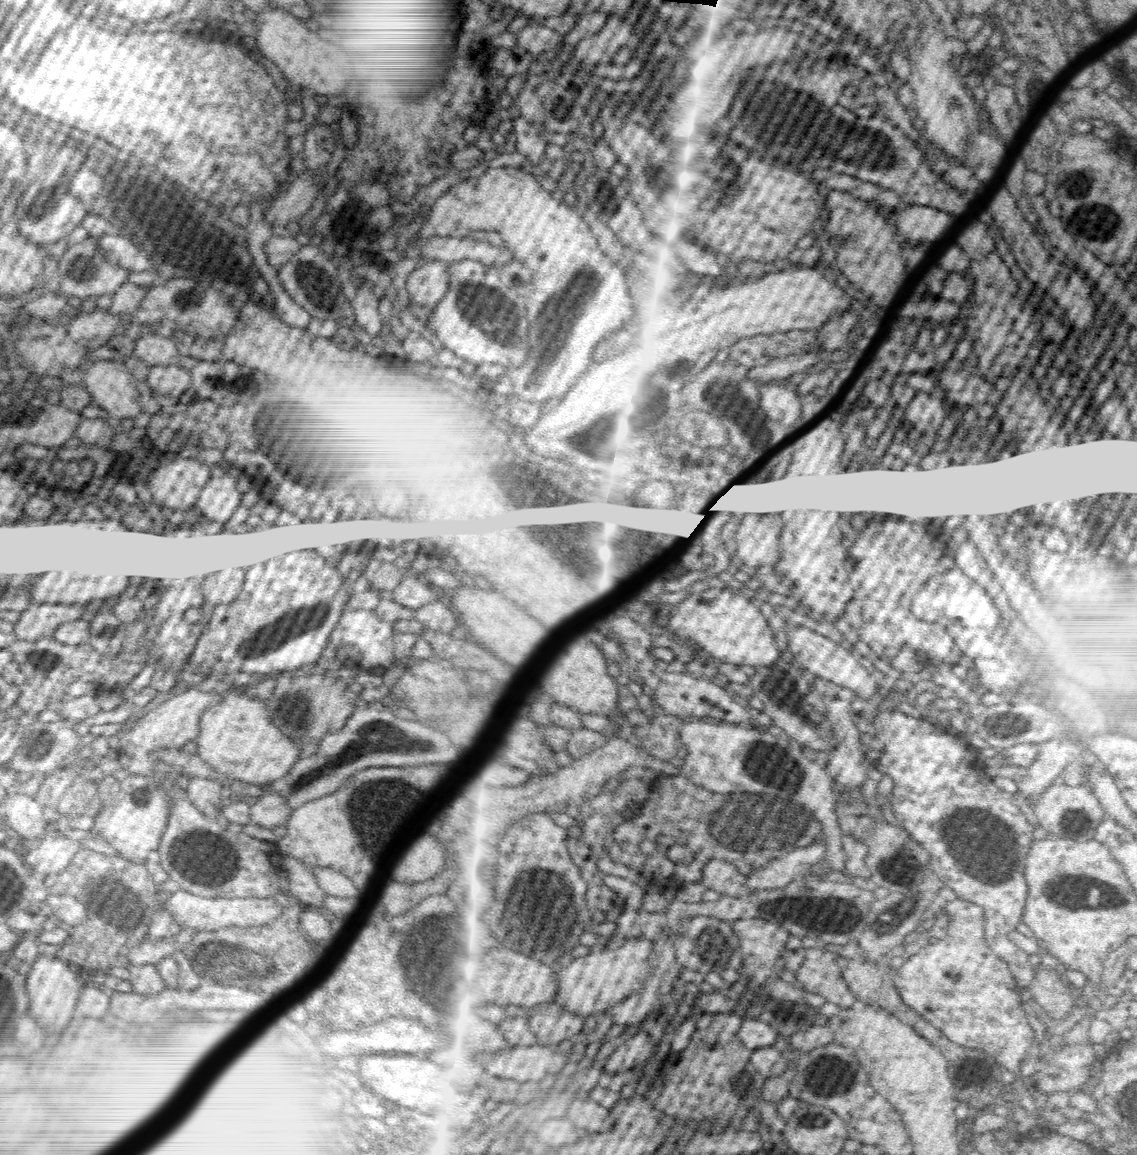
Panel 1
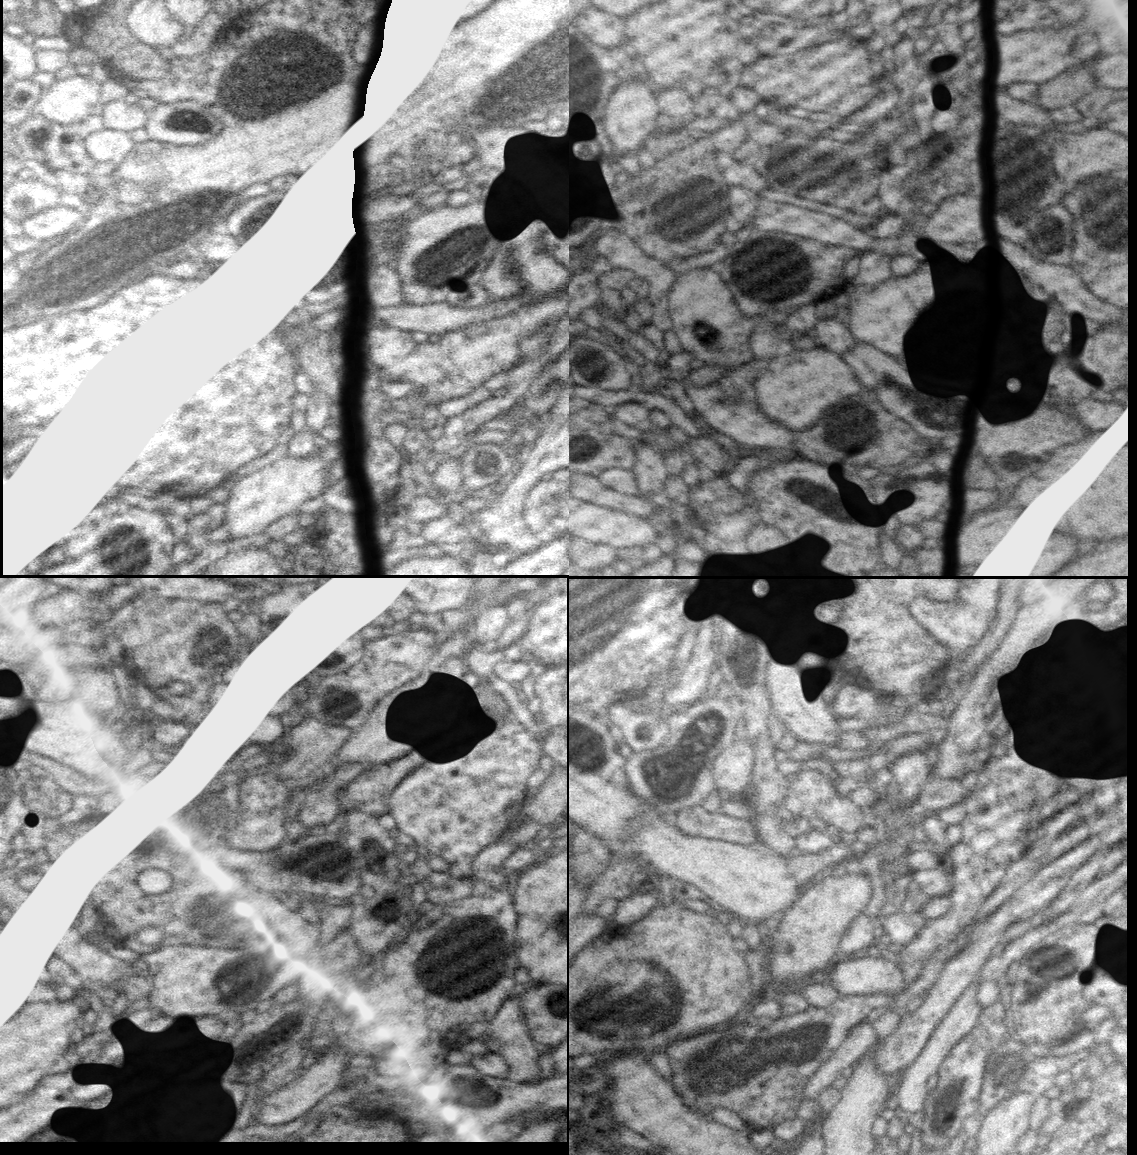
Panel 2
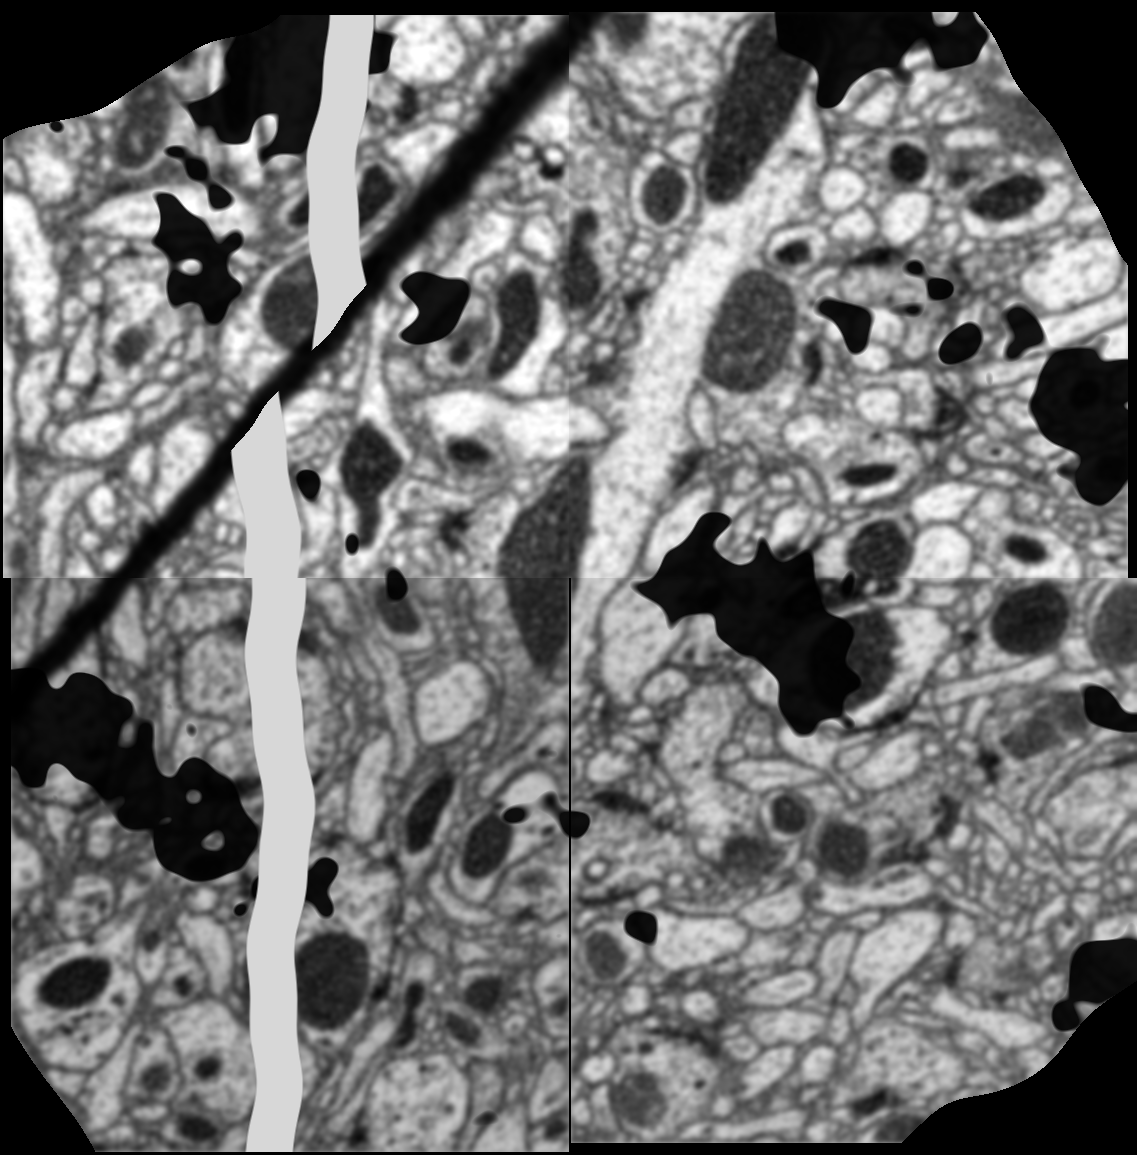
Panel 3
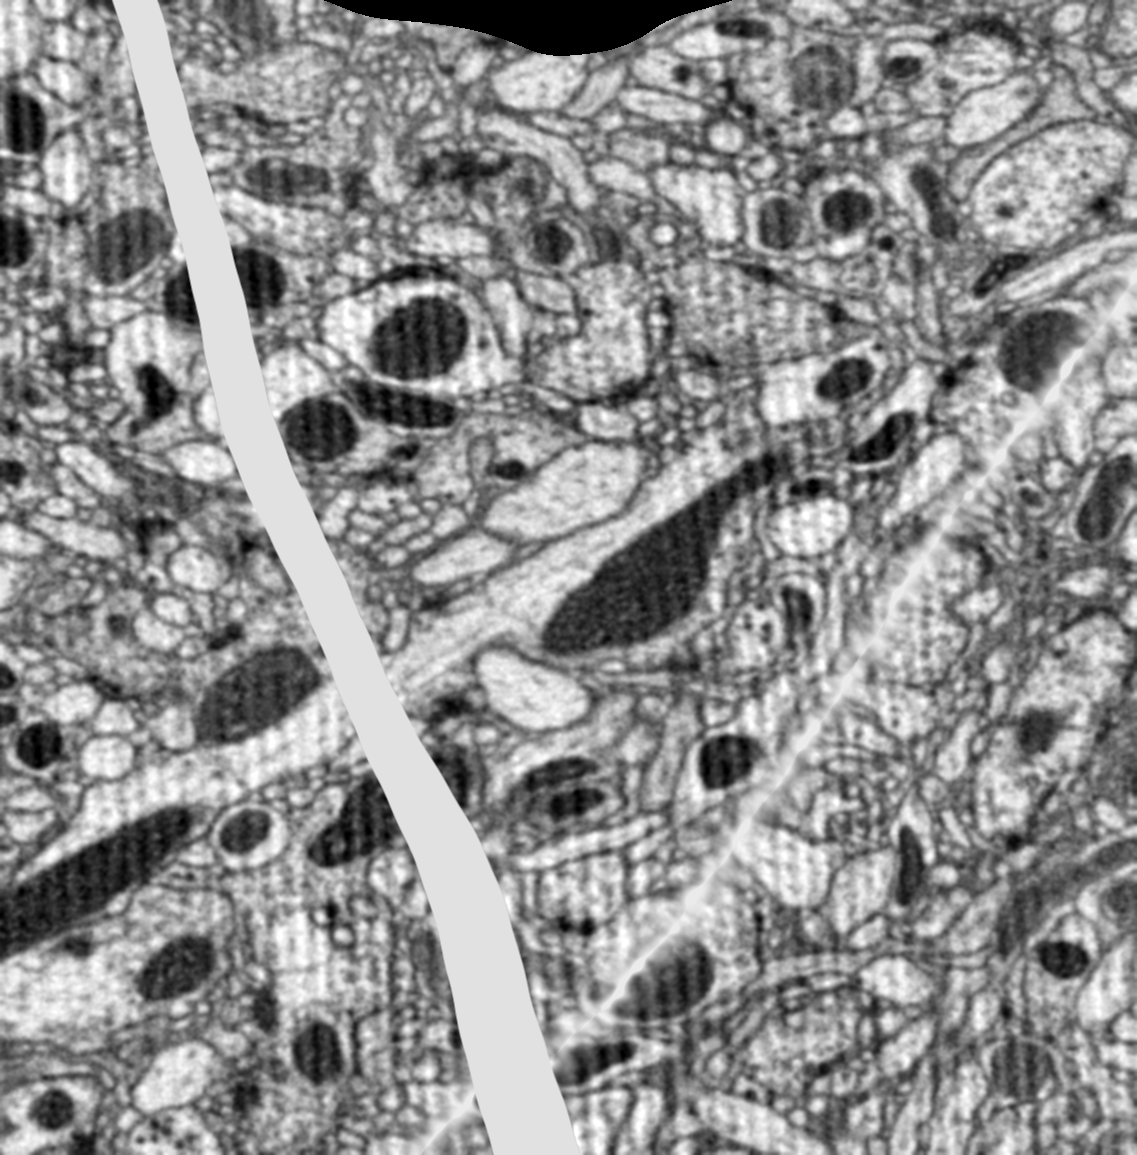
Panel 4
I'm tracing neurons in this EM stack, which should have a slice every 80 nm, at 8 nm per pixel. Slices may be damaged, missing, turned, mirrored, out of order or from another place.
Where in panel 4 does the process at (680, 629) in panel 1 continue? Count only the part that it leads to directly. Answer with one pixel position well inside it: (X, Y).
(804, 530)

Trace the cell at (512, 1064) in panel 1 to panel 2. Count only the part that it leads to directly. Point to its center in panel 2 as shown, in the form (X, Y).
(1116, 73)

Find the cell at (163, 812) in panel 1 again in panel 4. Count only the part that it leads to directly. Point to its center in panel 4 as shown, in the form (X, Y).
(148, 360)

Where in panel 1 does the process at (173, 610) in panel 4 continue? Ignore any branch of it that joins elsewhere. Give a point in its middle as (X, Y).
(217, 500)

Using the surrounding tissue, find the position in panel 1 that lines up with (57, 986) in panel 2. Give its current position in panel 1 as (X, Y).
(582, 719)

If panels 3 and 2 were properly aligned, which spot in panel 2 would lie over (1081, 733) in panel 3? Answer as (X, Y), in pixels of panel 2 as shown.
(788, 147)

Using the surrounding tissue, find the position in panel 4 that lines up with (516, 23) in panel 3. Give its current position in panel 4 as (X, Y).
(314, 1149)

